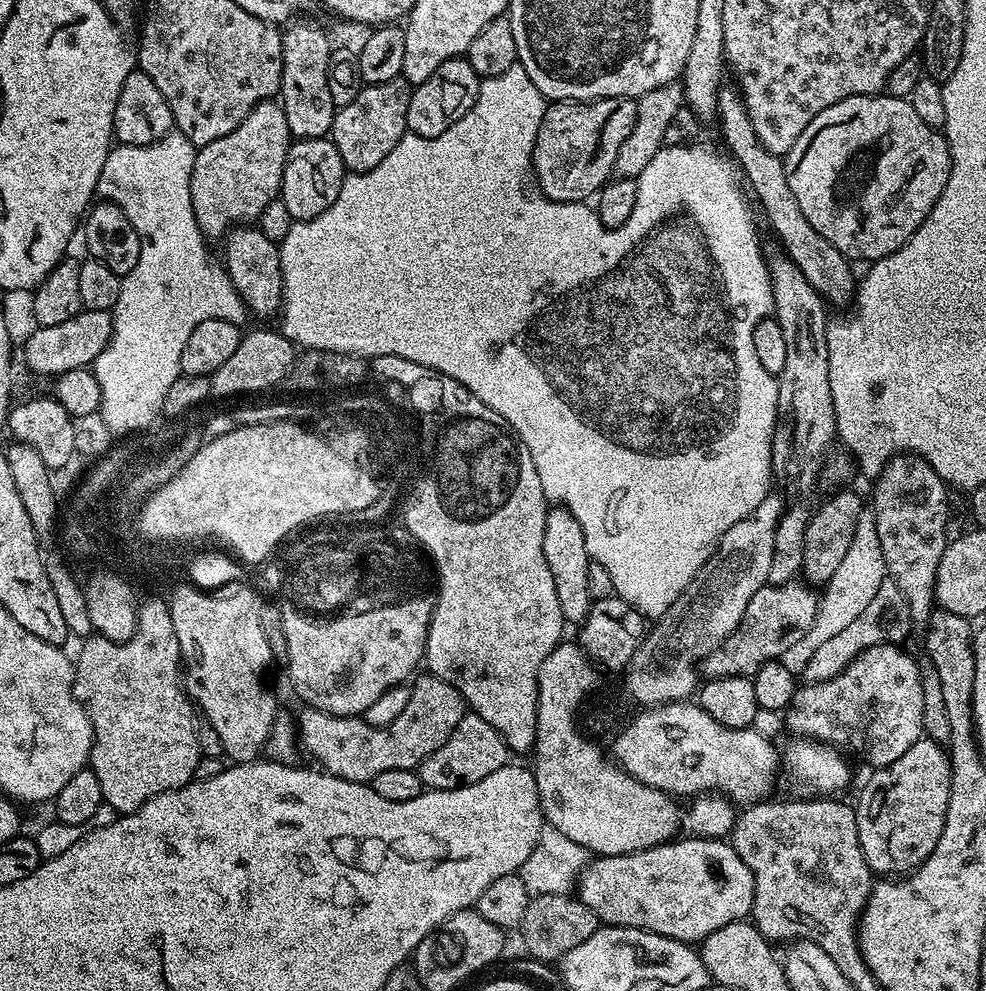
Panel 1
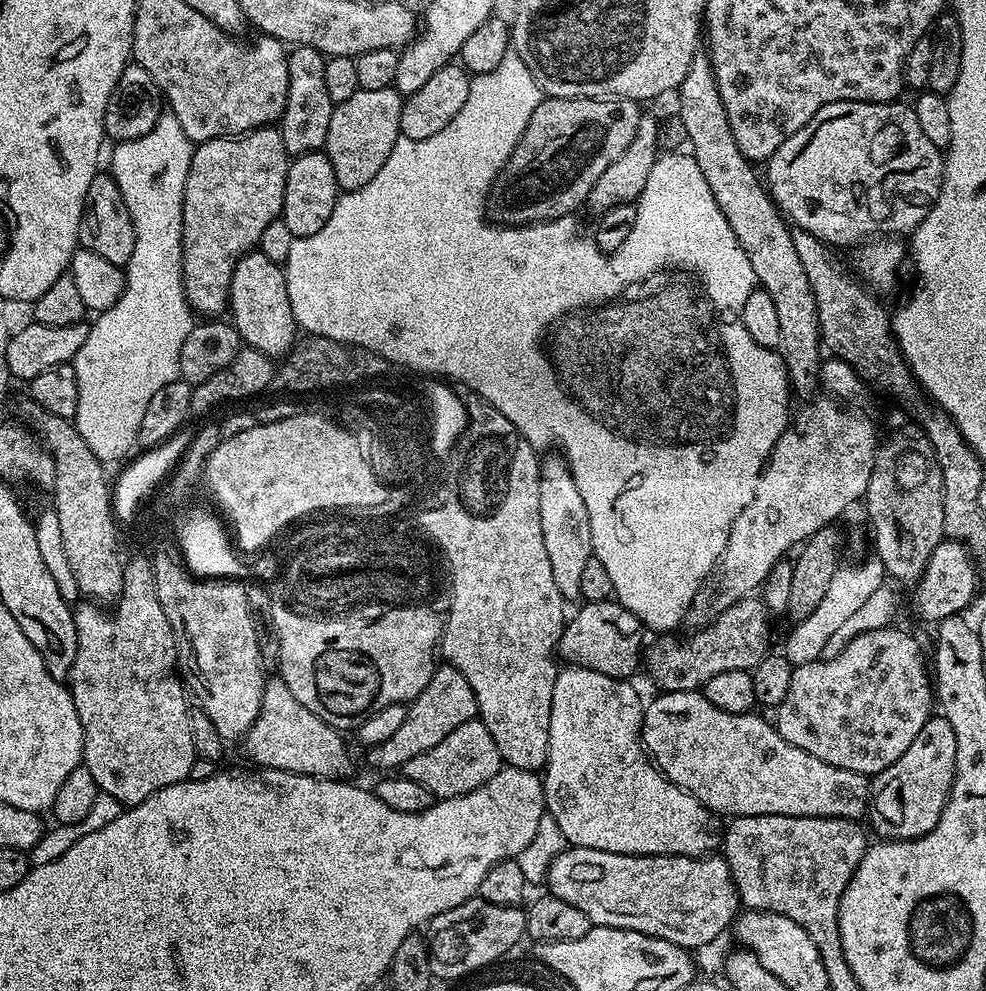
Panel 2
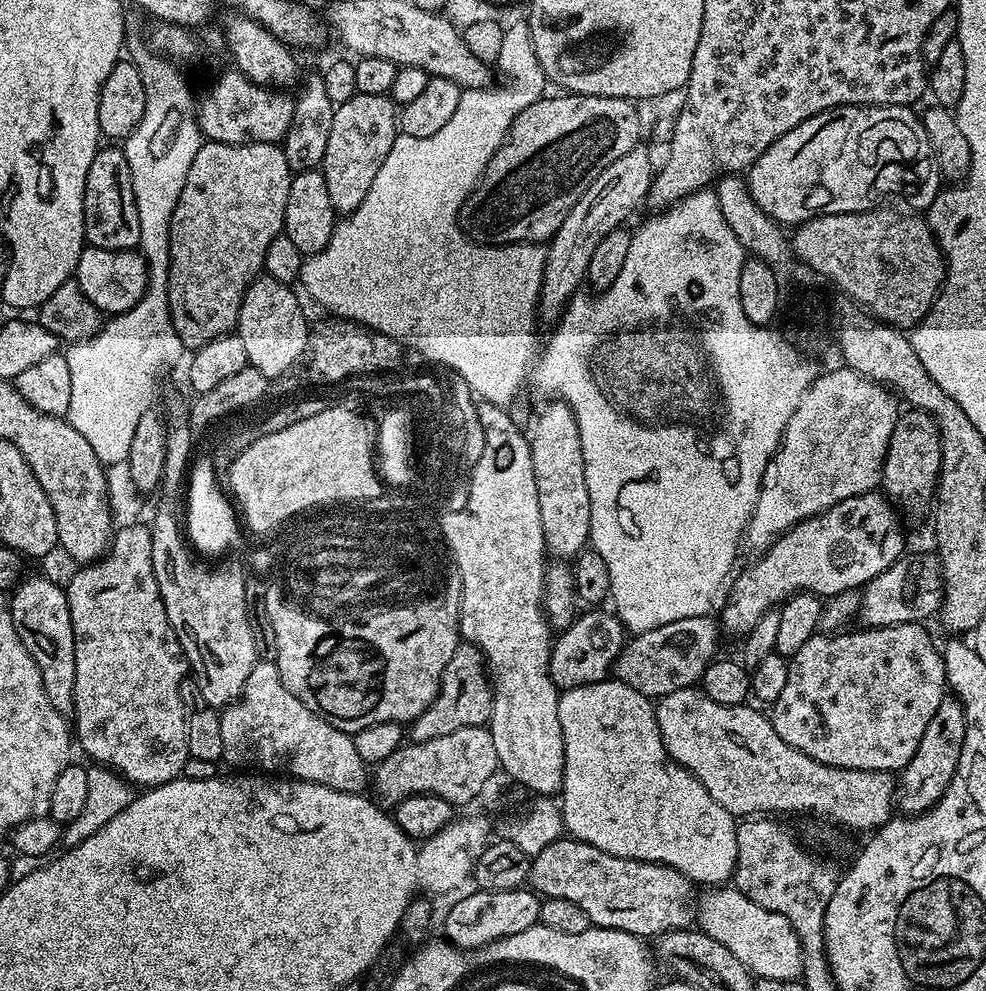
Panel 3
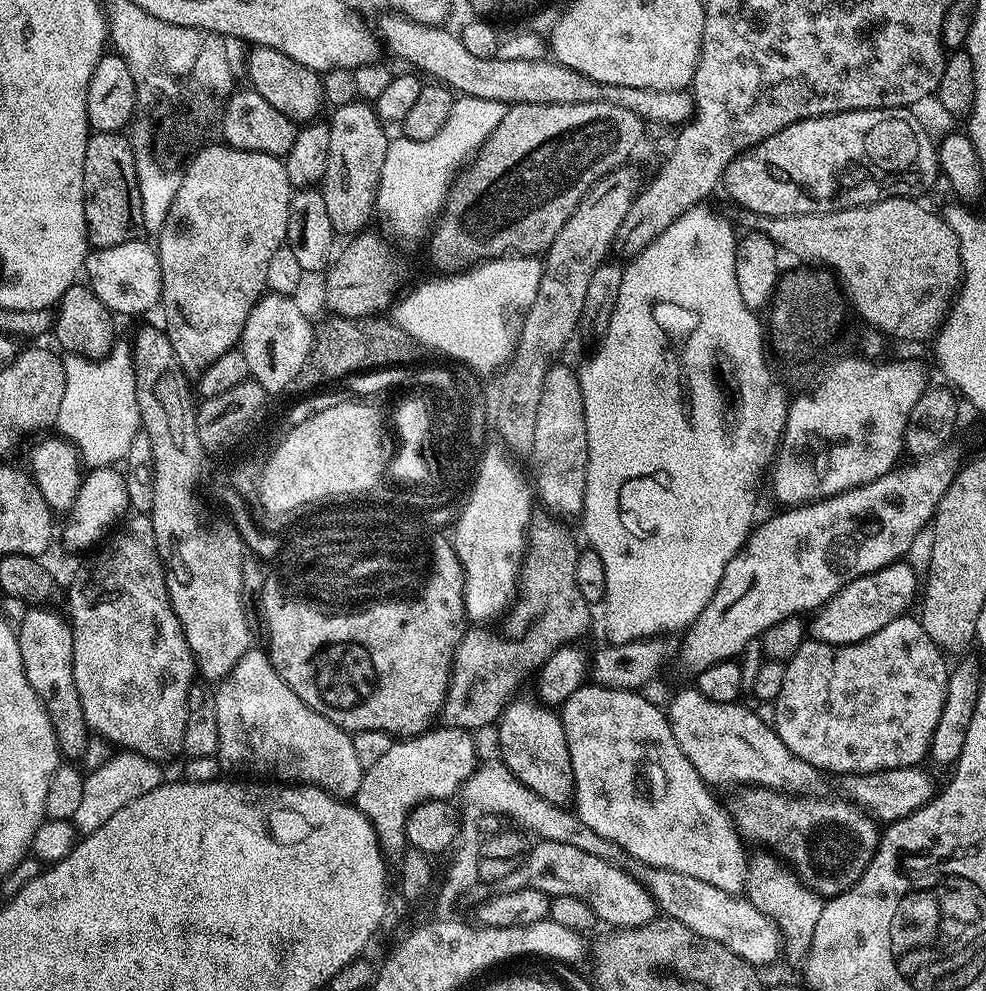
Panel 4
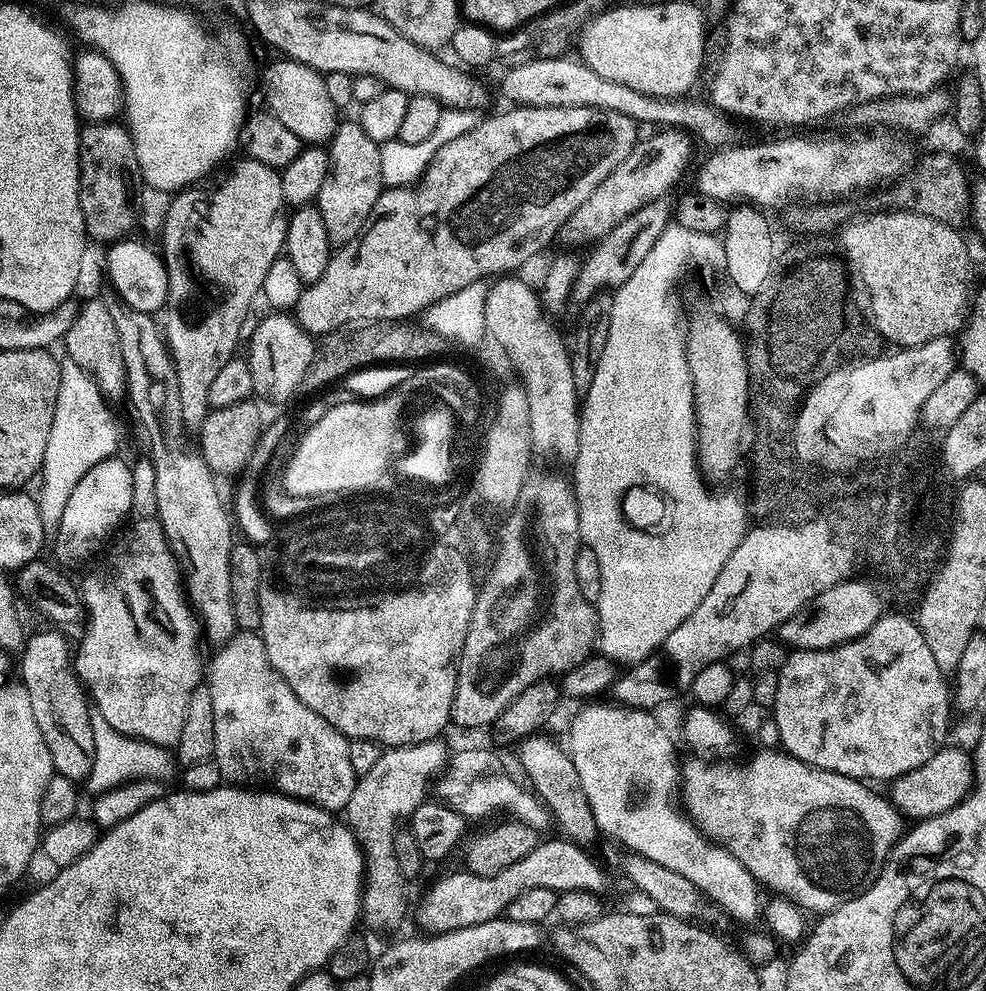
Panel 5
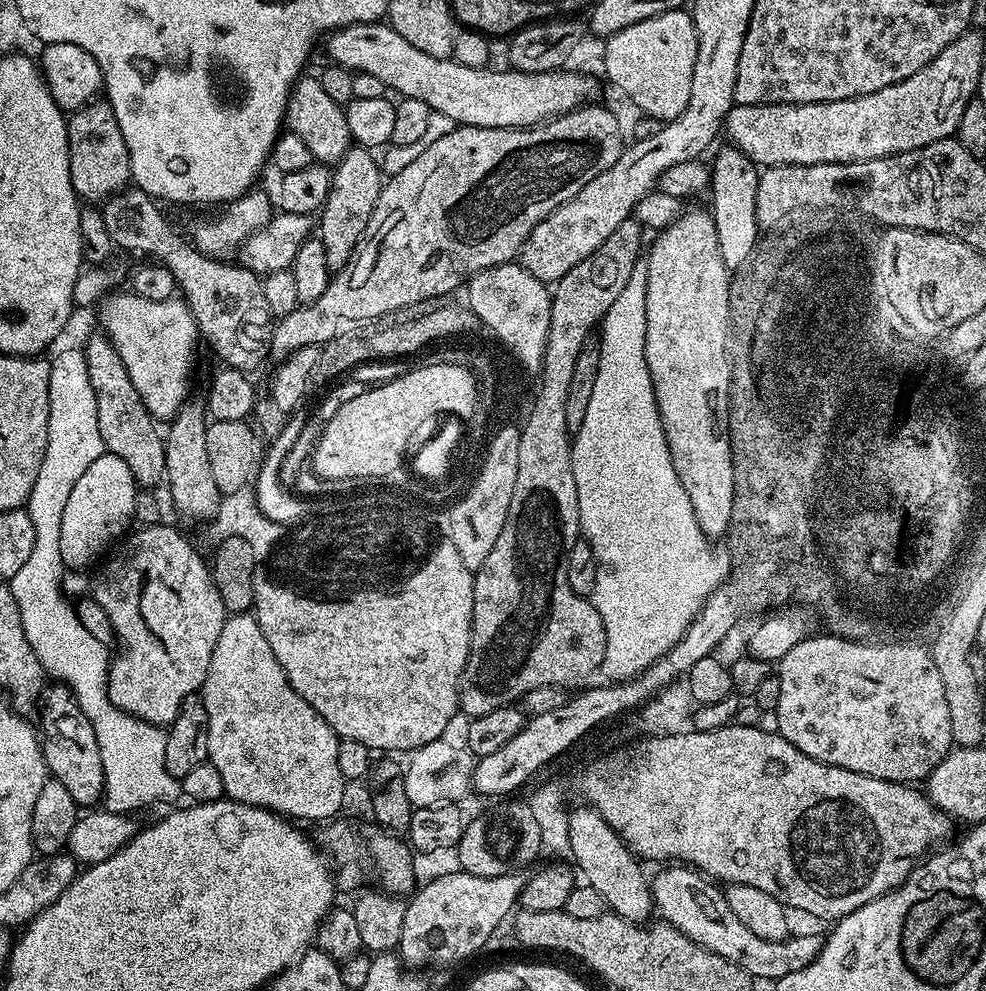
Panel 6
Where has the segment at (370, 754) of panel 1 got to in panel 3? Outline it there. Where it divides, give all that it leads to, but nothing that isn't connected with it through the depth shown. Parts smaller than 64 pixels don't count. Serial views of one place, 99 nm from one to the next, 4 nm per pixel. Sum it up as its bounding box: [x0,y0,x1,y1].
[410,642,494,743]

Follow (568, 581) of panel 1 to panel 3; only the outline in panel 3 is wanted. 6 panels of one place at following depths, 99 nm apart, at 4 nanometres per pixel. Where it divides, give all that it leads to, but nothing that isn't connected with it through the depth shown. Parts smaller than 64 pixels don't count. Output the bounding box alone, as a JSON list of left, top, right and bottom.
[530,402,590,558]

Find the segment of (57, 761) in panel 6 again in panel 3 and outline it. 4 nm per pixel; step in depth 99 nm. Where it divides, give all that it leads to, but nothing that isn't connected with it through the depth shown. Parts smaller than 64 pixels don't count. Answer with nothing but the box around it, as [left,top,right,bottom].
[10,576,74,713]

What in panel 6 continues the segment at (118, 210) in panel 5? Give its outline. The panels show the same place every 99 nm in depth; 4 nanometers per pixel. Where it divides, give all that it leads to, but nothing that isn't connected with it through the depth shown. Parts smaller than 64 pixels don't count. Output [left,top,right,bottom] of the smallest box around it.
[67,98,132,205]

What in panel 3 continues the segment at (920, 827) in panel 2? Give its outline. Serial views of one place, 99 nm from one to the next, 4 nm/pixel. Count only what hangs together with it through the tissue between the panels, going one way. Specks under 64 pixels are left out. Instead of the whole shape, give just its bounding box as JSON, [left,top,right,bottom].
[898,694,966,814]

